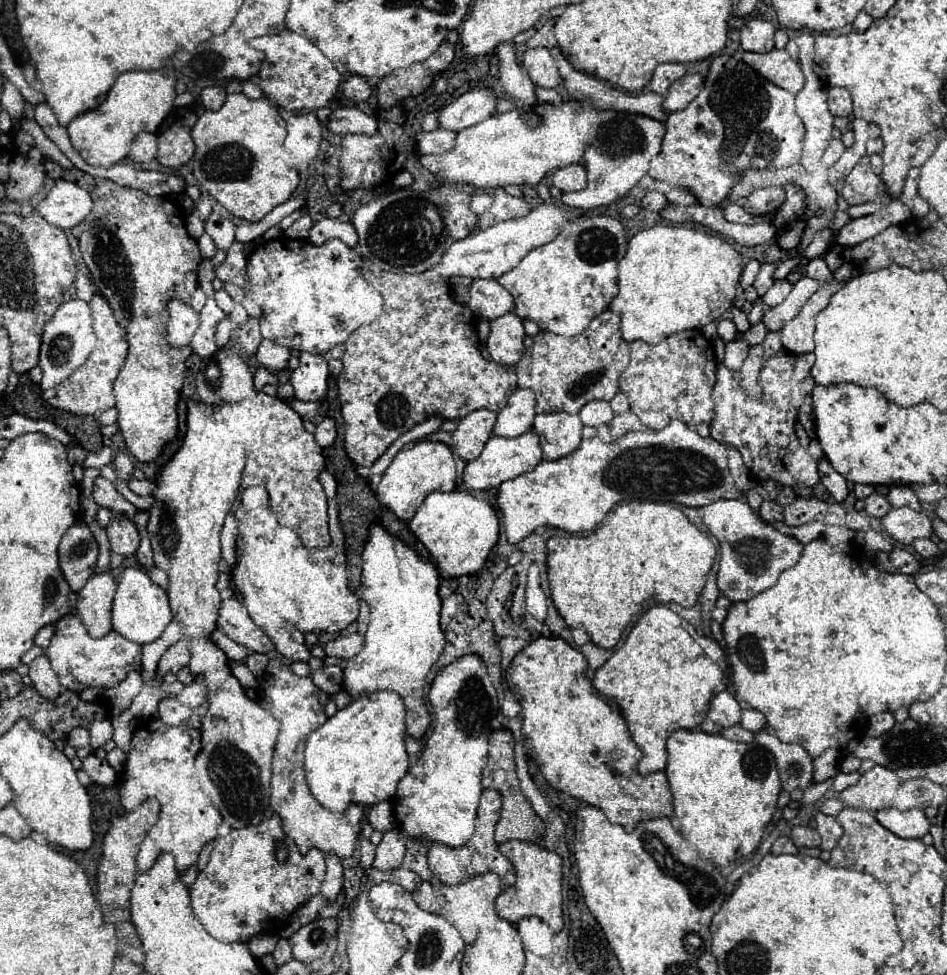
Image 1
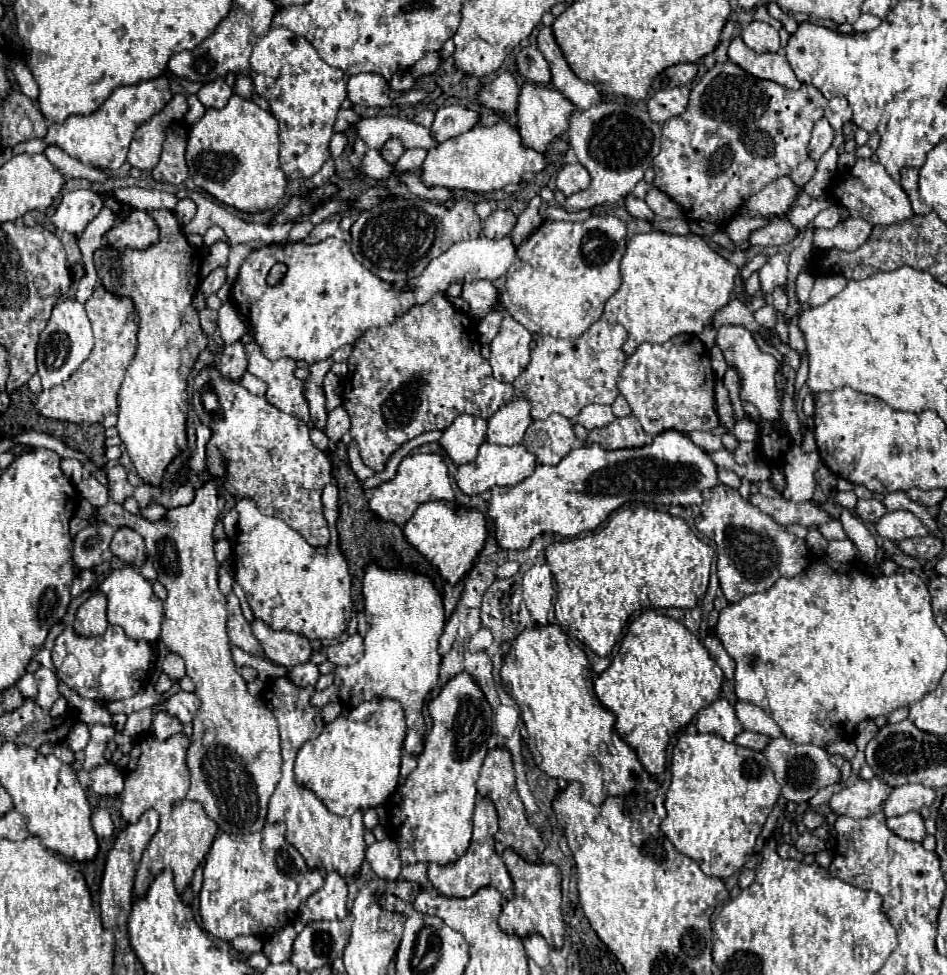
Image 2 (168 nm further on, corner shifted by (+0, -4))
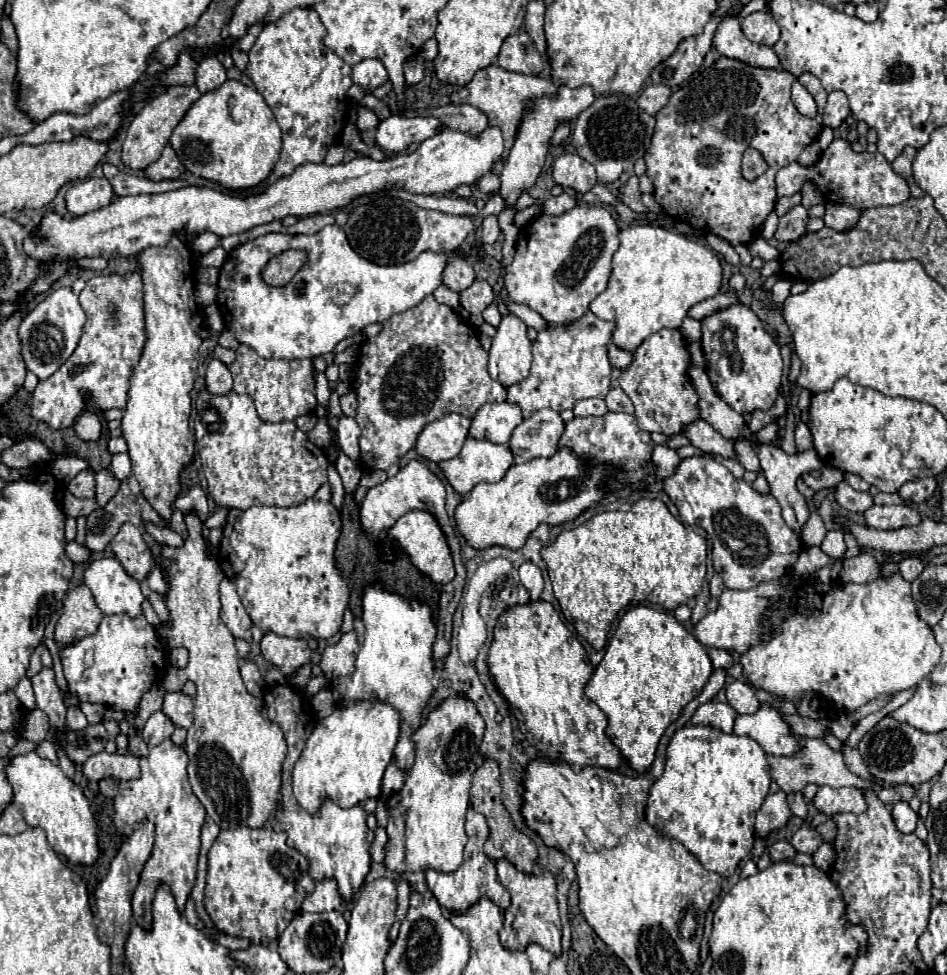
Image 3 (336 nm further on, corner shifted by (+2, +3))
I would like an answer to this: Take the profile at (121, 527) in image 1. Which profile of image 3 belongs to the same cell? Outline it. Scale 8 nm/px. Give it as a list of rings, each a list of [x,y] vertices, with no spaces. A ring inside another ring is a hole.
[[[124,524],[120,532],[112,538],[110,548],[116,560],[124,566],[124,570],[138,582],[144,582],[152,570],[152,554],[142,540],[140,528],[134,524]]]

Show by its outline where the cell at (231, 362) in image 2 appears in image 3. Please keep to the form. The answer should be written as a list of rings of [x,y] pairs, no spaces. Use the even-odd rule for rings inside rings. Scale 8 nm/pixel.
[[[212,360],[206,372],[206,390],[214,396],[224,396],[232,392],[232,376],[224,362]]]

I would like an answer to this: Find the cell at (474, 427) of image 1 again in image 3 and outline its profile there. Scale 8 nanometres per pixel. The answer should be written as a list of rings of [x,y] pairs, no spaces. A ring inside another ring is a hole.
[[[446,414],[440,420],[434,420],[422,428],[414,444],[416,452],[432,462],[442,462],[456,458],[464,440],[468,438],[470,418],[460,414]]]

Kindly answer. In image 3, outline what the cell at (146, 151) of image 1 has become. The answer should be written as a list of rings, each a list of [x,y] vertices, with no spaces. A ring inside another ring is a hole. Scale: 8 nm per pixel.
[[[170,86],[160,96],[146,102],[146,106],[132,118],[126,128],[126,140],[122,144],[122,162],[132,170],[144,170],[148,164],[156,162],[160,158],[162,148],[168,144],[172,130],[198,98],[200,92],[196,86]]]

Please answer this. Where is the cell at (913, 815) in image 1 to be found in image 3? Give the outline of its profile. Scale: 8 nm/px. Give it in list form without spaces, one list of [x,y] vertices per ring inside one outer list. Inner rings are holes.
[[[900,800],[892,806],[892,818],[894,818],[894,824],[896,828],[902,832],[902,834],[910,834],[914,832],[916,828],[916,820],[918,820],[918,814],[908,806],[908,802]]]

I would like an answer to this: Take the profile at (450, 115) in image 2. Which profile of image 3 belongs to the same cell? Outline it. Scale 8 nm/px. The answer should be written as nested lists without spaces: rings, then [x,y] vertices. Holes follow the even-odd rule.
[[[390,116],[382,120],[376,128],[376,144],[382,150],[402,154],[412,142],[424,142],[434,136],[442,126],[436,118],[402,118]]]

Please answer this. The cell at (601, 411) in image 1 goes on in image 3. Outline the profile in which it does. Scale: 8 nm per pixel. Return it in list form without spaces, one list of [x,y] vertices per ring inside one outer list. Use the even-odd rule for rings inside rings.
[[[588,398],[588,400],[578,400],[572,408],[574,416],[604,416],[608,412],[604,400],[600,398]]]

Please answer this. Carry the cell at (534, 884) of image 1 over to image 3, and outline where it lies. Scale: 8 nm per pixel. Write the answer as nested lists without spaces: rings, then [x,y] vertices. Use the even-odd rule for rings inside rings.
[[[498,860],[498,882],[510,892],[512,906],[504,912],[504,928],[500,930],[500,942],[508,950],[526,950],[528,944],[538,944],[544,950],[560,956],[560,916],[556,904],[556,880],[550,872],[540,876],[524,874],[514,868],[512,862]]]

